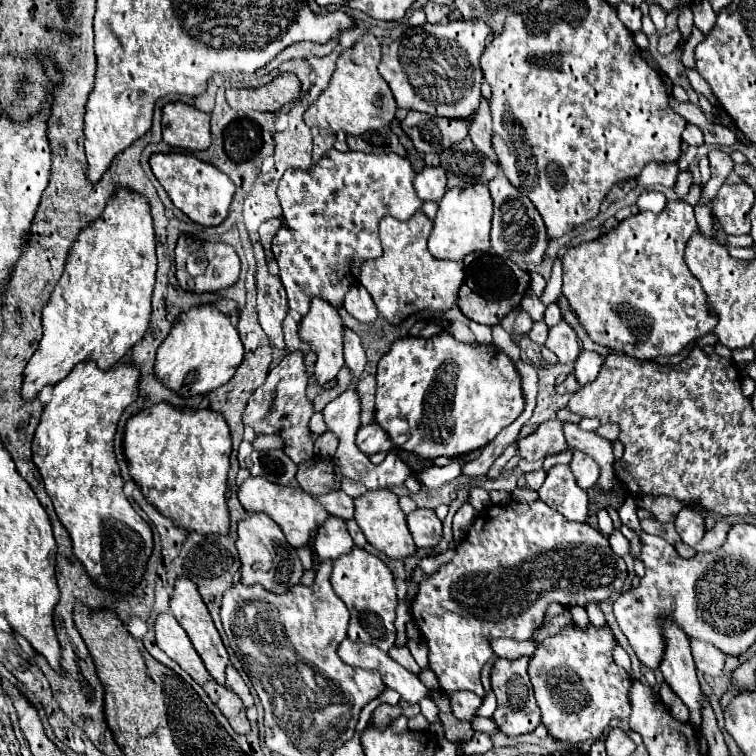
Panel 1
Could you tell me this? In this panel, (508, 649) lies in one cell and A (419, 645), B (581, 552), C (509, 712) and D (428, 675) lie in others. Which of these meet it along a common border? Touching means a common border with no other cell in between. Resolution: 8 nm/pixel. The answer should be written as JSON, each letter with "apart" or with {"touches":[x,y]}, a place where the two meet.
{"A":"apart","B":{"touches":[505,637]},"C":{"touches":[514,659]},"D":"apart"}

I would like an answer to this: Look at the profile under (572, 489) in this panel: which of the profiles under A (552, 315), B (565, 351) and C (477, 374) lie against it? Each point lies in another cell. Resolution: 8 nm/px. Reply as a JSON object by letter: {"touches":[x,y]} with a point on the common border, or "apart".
{"A":"apart","B":"apart","C":"apart"}

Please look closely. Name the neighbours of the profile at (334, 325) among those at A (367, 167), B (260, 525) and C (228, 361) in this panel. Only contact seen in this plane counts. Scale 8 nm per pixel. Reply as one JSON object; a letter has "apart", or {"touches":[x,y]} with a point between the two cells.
{"A":{"touches":[322,300]},"B":"apart","C":"apart"}

